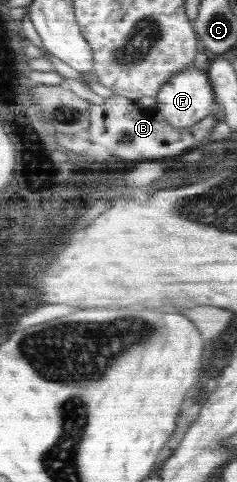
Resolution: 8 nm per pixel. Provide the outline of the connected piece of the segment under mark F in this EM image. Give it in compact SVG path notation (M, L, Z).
M194 65L182 69L164 81L156 93L157 108L169 125L175 129L189 129L194 123L211 114L211 105L215 97L214 89L208 80L208 74Z

